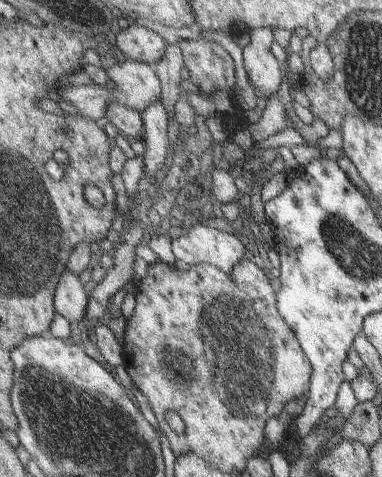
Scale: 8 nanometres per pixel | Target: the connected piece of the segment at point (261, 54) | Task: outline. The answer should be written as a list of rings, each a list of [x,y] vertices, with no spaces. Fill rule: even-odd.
[[[268,27],[247,32],[250,42],[242,49],[243,68],[253,92],[260,93],[257,105],[263,107],[268,99],[277,97],[281,84],[281,66],[269,51],[273,42],[272,30]]]

